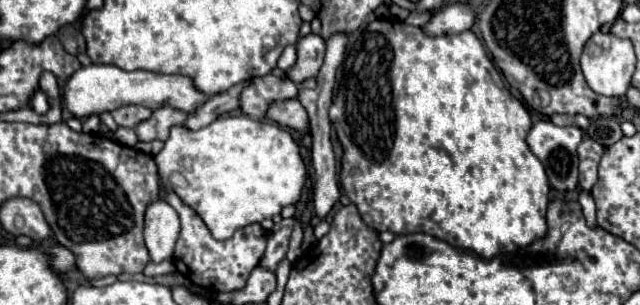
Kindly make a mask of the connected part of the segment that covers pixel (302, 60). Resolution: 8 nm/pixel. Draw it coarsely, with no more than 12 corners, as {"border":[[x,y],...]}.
{"border":[[309,33],[297,43],[287,77],[301,83],[323,65],[325,41]]}

